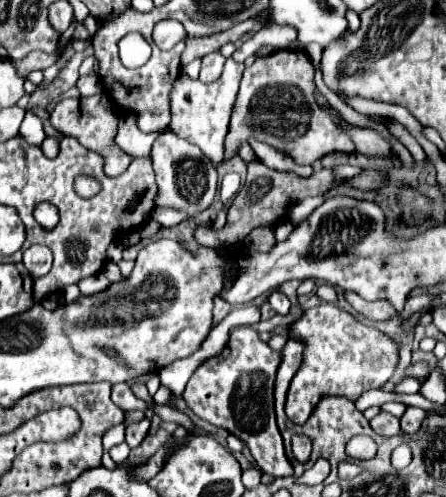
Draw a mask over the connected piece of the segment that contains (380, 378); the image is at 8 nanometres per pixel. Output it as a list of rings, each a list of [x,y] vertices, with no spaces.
[[[321,303],[307,309],[301,319],[291,325],[281,325],[271,331],[271,335],[297,335],[305,345],[303,361],[289,385],[285,413],[293,423],[303,425],[305,419],[313,413],[315,405],[325,395],[343,395],[351,401],[357,401],[359,395],[367,389],[383,387],[399,363],[399,343],[377,327],[363,325],[351,313],[331,305]]]

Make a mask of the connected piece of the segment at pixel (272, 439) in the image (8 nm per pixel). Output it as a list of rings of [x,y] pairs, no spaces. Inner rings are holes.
[[[235,327],[225,349],[197,367],[183,391],[183,399],[197,417],[227,429],[231,435],[247,443],[253,459],[263,473],[269,473],[273,477],[285,477],[291,475],[293,467],[285,455],[283,439],[275,423],[275,365],[279,365],[279,353],[271,351],[269,345],[259,339],[253,327]]]

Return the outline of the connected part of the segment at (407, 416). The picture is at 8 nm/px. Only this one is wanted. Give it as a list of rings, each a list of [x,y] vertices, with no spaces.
[[[407,407],[407,411],[401,417],[401,431],[403,433],[417,433],[423,427],[423,421],[427,419],[427,411],[419,407]]]

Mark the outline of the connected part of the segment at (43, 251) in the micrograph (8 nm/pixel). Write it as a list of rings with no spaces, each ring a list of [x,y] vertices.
[[[31,245],[31,247],[25,249],[25,253],[23,253],[23,265],[27,267],[27,271],[29,271],[33,277],[49,273],[51,261],[53,261],[53,255],[51,255],[51,251],[43,245]]]

